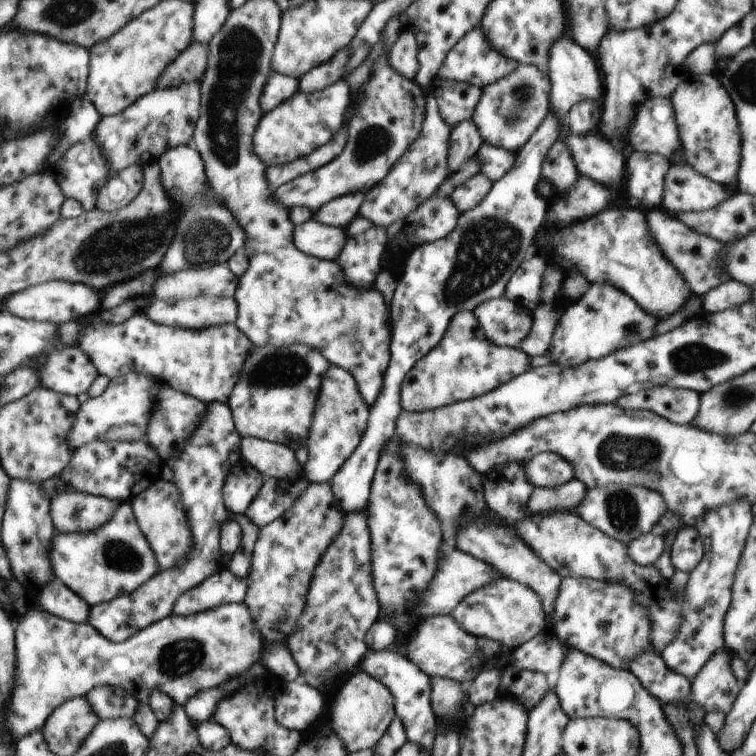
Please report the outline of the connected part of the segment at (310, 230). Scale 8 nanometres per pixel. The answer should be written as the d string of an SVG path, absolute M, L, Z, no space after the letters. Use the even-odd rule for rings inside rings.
M314 219L294 225L294 246L311 257L335 261L346 244L345 229L320 224Z

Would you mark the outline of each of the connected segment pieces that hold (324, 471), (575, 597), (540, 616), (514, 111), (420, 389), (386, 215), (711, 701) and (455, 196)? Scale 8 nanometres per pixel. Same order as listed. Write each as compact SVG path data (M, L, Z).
M330 366L320 384L314 422L310 426L310 434L306 440L308 460L303 464L304 477L308 478L310 483L328 483L328 480L334 476L334 472L340 470L340 466L346 462L346 458L354 452L354 448L362 440L366 418L368 418L368 406L362 400L360 392L356 396L354 378L344 368Z
M562 577L550 630L567 647L576 648L584 654L612 666L626 669L629 662L642 652L654 652L650 644L650 618L648 610L634 602L634 590L624 584L604 582L580 577Z
M494 578L488 586L468 594L456 605L451 615L468 634L492 639L508 646L509 649L522 646L539 632L547 632L547 619L540 596L530 586L512 579Z
M518 63L518 68L512 70L512 74L485 86L471 118L483 142L517 153L548 116L551 90L550 78L546 71L522 63Z
M462 310L458 312L452 322L448 324L448 330L444 334L444 338L440 340L440 344L435 346L424 358L420 358L414 368L406 374L404 384L400 388L400 404L404 410L410 412L424 412L424 410L434 410L434 408L442 408L446 404L454 404L460 400L468 400L468 398L476 398L480 394L486 394L490 390L494 390L496 386L512 380L514 376L522 374L524 370L532 370L528 368L528 356L524 354L524 350L518 348L510 348L507 346L494 346L492 342L484 336L484 332L480 328L479 322L476 320L473 312Z
M427 93L426 102L426 116L420 136L400 156L396 166L392 166L388 176L384 177L384 182L380 182L380 186L376 186L375 189L368 190L359 208L360 216L380 228L387 229L390 224L406 219L422 202L426 202L426 199L439 193L439 187L450 174L448 147L450 131L453 128L442 120L442 109L438 107L432 93Z
M724 646L722 652L716 652L710 657L700 674L691 682L691 700L700 704L706 713L724 712L727 715L740 692L741 682L734 676L730 662L731 651Z
M478 173L476 176L472 176L468 182L460 184L460 186L452 192L450 199L460 213L468 212L468 210L476 208L476 206L486 198L486 194L490 192L492 184L494 184L494 181L482 173Z

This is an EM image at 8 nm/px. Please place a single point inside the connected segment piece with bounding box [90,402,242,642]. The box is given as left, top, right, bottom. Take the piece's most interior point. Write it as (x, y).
(199, 470)

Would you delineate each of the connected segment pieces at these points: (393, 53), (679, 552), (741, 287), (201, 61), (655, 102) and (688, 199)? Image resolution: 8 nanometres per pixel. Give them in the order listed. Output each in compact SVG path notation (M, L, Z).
M406 30L401 31L399 38L388 50L388 62L396 74L415 80L418 74L418 43L414 34Z
M694 527L680 528L671 546L671 563L675 570L691 573L704 556L704 540Z
M728 279L724 284L720 284L718 288L710 290L708 294L701 296L702 308L706 308L708 312L722 312L734 306L740 306L744 302L752 302L750 300L750 286L742 284L734 279Z
M192 41L186 50L174 62L170 62L164 72L160 74L160 80L156 89L177 87L188 82L198 82L206 72L208 66L209 44Z
M646 98L636 108L636 118L628 130L628 146L641 153L658 153L667 159L678 150L683 152L674 107L669 98Z
M686 160L682 164L671 164L664 184L664 200L661 208L669 214L686 211L704 211L716 208L732 196L724 185L718 184L696 170Z

